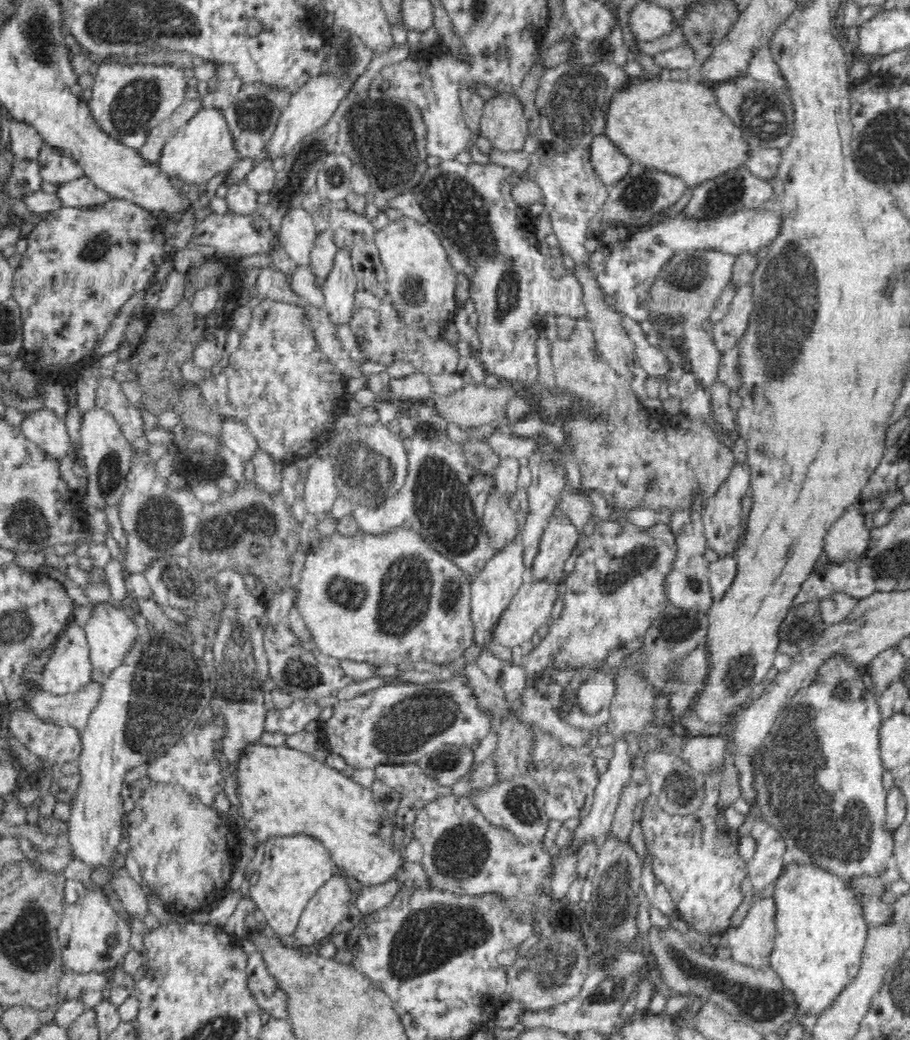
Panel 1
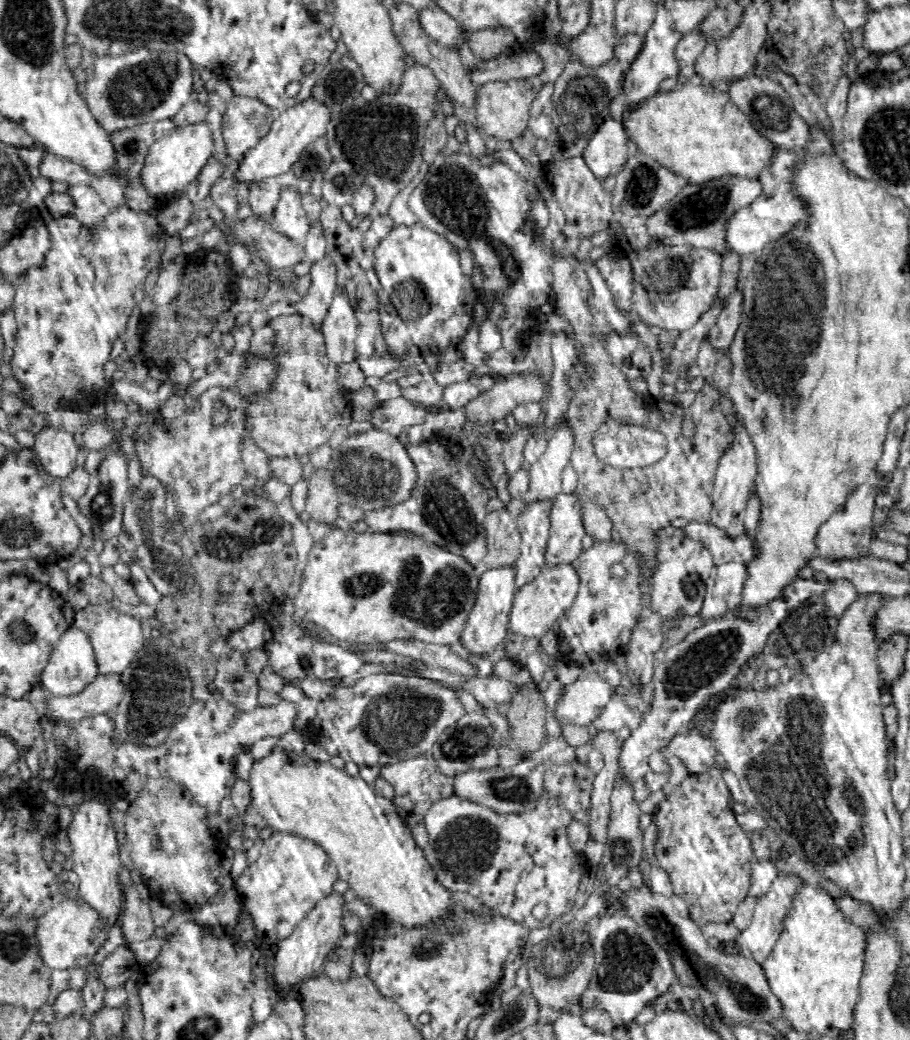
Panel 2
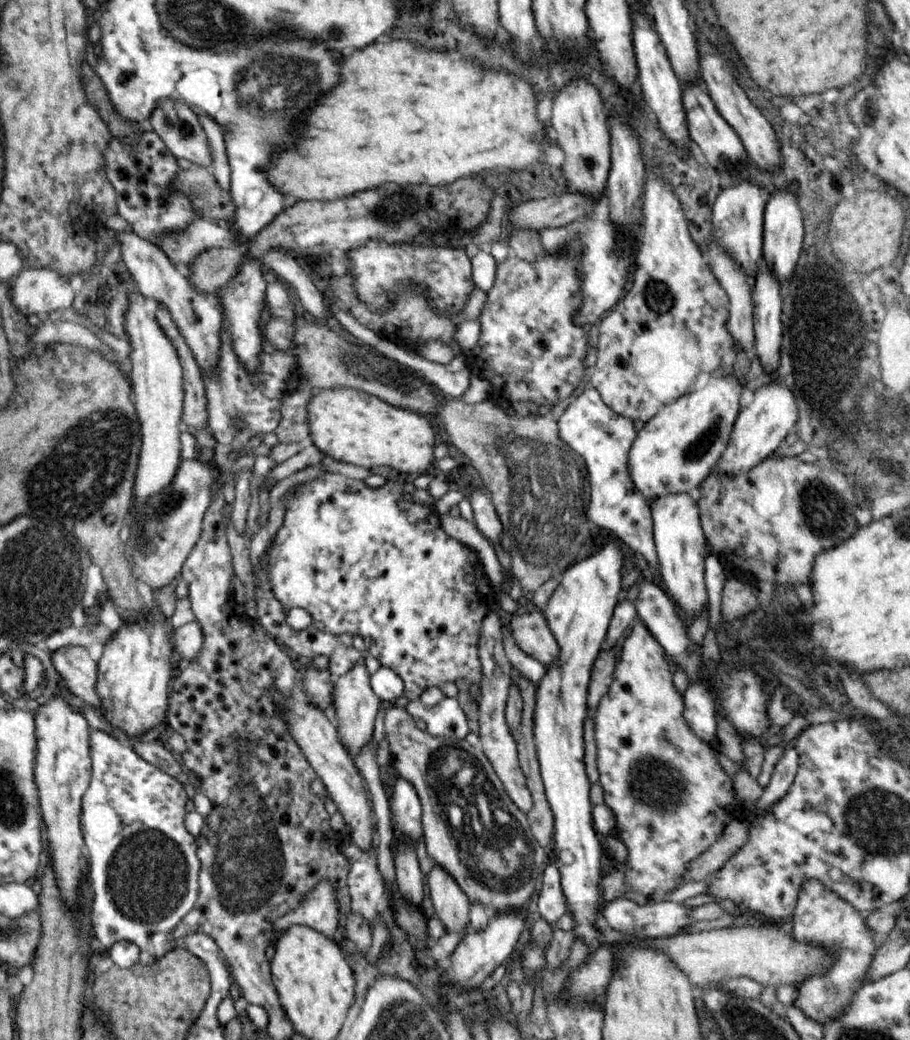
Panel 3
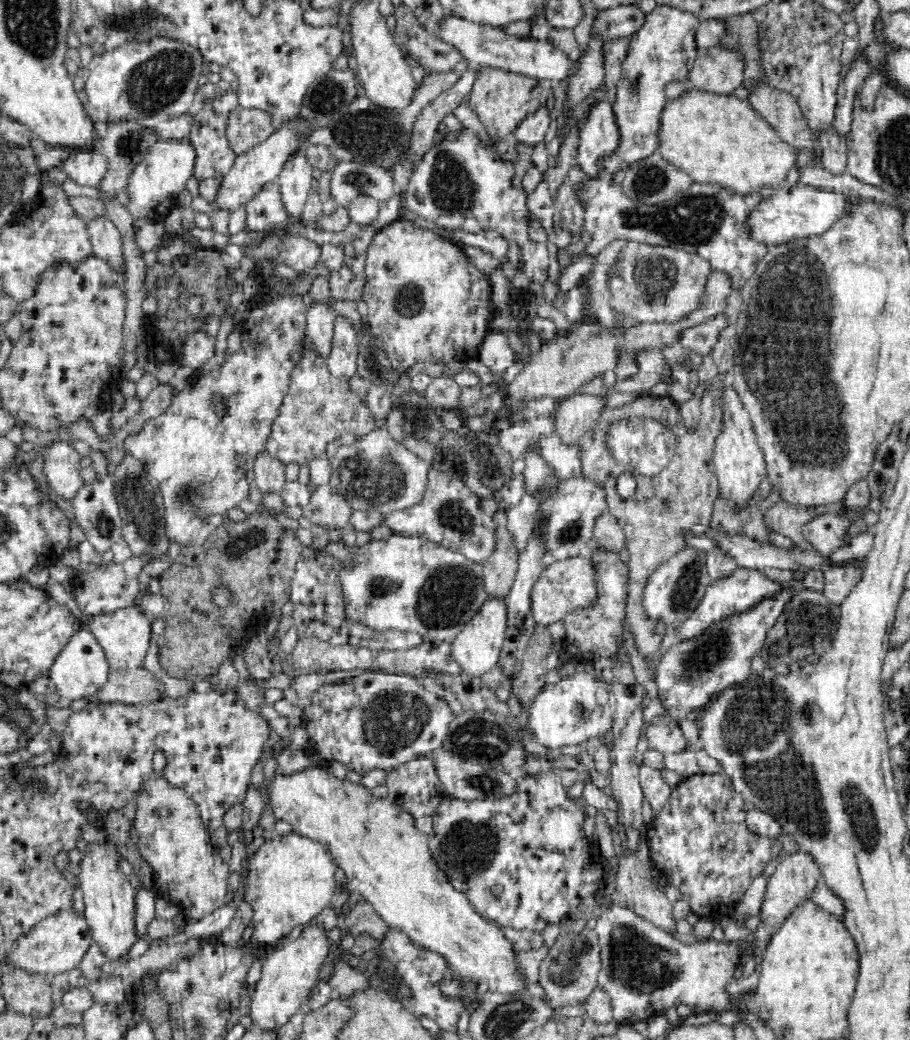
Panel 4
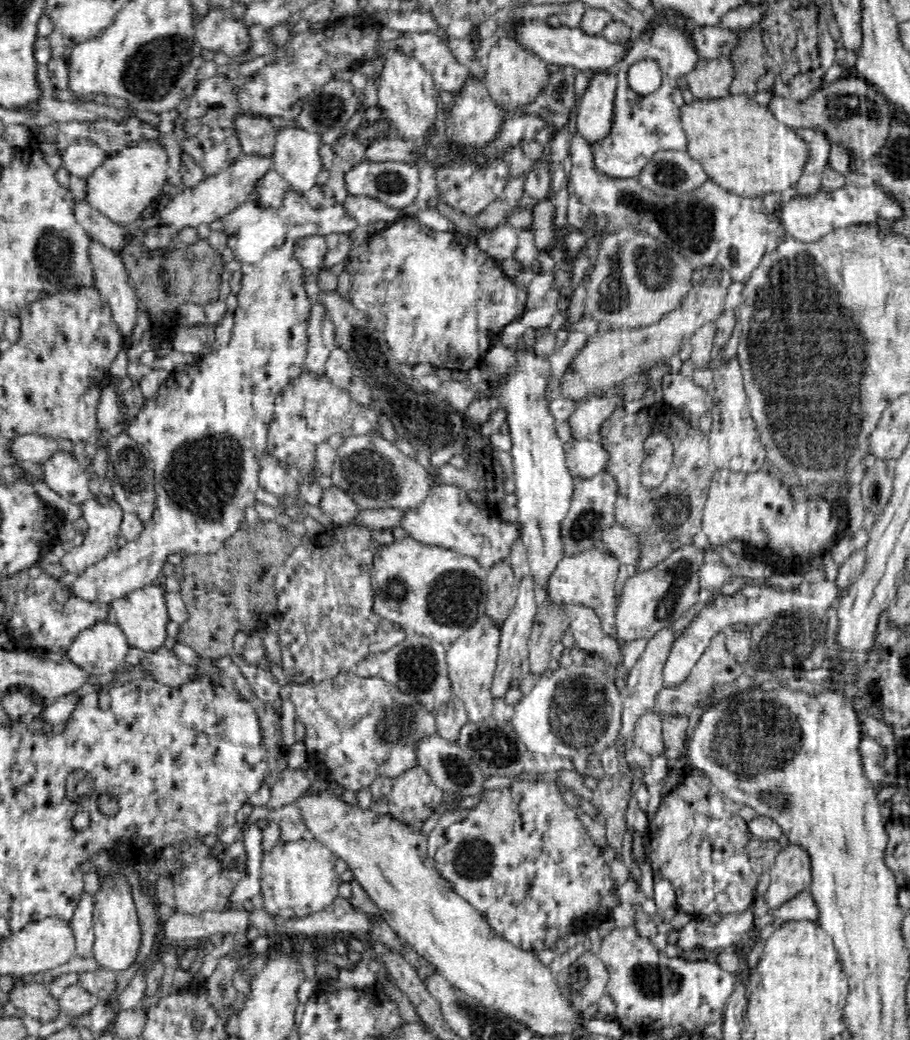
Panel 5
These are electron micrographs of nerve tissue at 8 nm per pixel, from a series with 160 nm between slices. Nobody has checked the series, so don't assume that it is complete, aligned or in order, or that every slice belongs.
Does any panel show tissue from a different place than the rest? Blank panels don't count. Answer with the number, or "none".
3

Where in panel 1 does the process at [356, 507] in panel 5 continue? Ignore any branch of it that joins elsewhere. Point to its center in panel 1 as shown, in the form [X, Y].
[321, 490]

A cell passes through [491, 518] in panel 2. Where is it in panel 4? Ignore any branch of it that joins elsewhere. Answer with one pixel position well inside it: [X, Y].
[500, 571]

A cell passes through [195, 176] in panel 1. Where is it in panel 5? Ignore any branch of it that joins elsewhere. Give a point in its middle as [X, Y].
[132, 180]

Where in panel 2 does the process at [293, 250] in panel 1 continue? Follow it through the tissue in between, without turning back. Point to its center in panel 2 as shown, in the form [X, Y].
[290, 219]

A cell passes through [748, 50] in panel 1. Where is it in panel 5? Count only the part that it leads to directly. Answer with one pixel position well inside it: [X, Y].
[711, 80]

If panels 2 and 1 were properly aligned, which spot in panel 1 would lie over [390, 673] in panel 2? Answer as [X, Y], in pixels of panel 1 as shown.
[392, 684]

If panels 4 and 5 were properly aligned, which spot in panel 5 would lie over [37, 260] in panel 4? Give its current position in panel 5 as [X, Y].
[20, 256]

